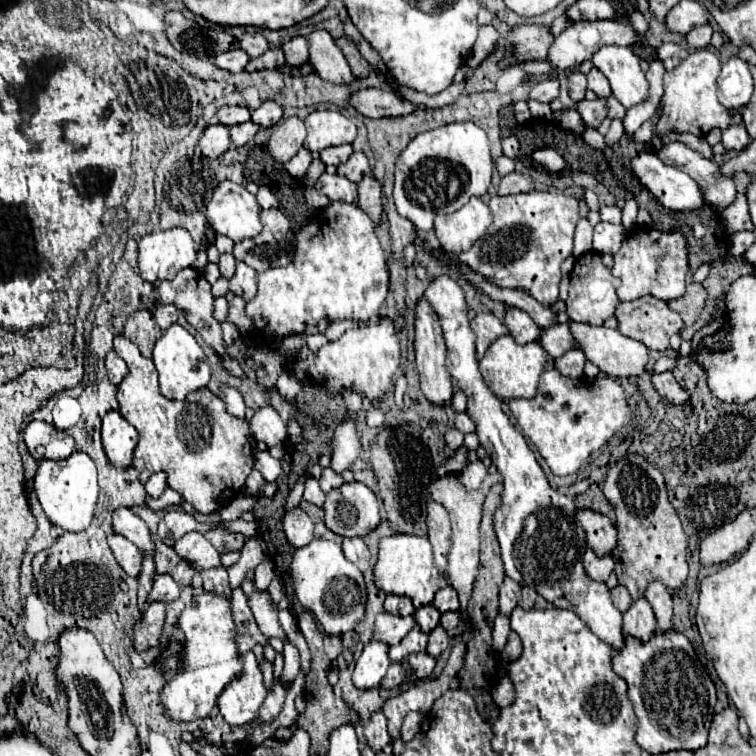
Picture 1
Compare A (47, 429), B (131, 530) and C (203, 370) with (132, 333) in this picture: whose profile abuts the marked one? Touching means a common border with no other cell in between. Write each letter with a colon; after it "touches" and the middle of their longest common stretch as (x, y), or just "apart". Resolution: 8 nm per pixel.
A: apart
B: apart
C: touches (154, 344)

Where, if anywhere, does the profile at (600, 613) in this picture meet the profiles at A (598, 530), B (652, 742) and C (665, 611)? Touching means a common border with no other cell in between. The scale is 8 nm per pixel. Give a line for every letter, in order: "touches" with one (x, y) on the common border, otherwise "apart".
A: touches (582, 528)
B: touches (622, 645)
C: apart

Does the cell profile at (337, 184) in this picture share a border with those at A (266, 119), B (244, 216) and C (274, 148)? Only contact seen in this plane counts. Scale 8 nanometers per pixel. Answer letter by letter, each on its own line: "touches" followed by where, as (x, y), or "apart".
A: apart
B: apart
C: apart

